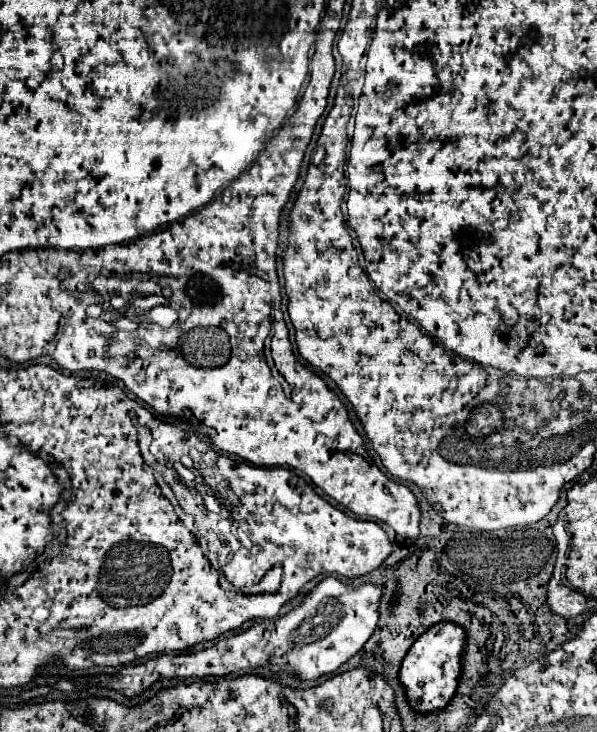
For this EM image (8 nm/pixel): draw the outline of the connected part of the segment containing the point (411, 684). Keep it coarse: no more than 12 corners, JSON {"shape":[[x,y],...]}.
{"shape":[[437,623],[405,655],[399,681],[413,711],[455,695],[465,633]]}

